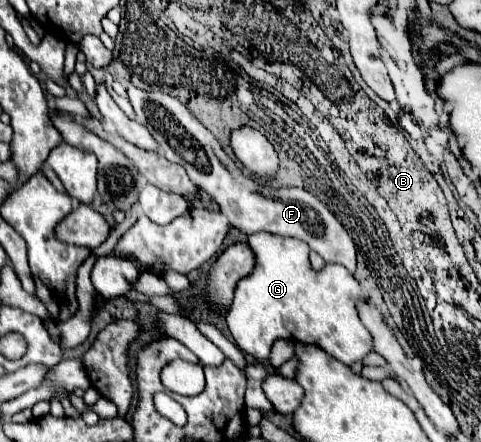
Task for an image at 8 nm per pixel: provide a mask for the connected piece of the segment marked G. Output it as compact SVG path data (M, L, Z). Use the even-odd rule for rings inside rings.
M254 233L248 237L248 247L252 249L256 263L252 273L238 281L232 307L226 315L228 329L240 351L252 355L260 363L266 363L272 343L276 339L286 339L286 341L292 339L292 341L316 345L324 349L328 355L336 357L338 361L352 365L354 361L364 359L374 349L372 335L358 317L358 305L366 299L366 295L346 267L336 263L326 263L320 271L314 271L308 259L308 251L310 251L308 245L298 239L292 239L290 243L286 243L286 237L282 235Z

